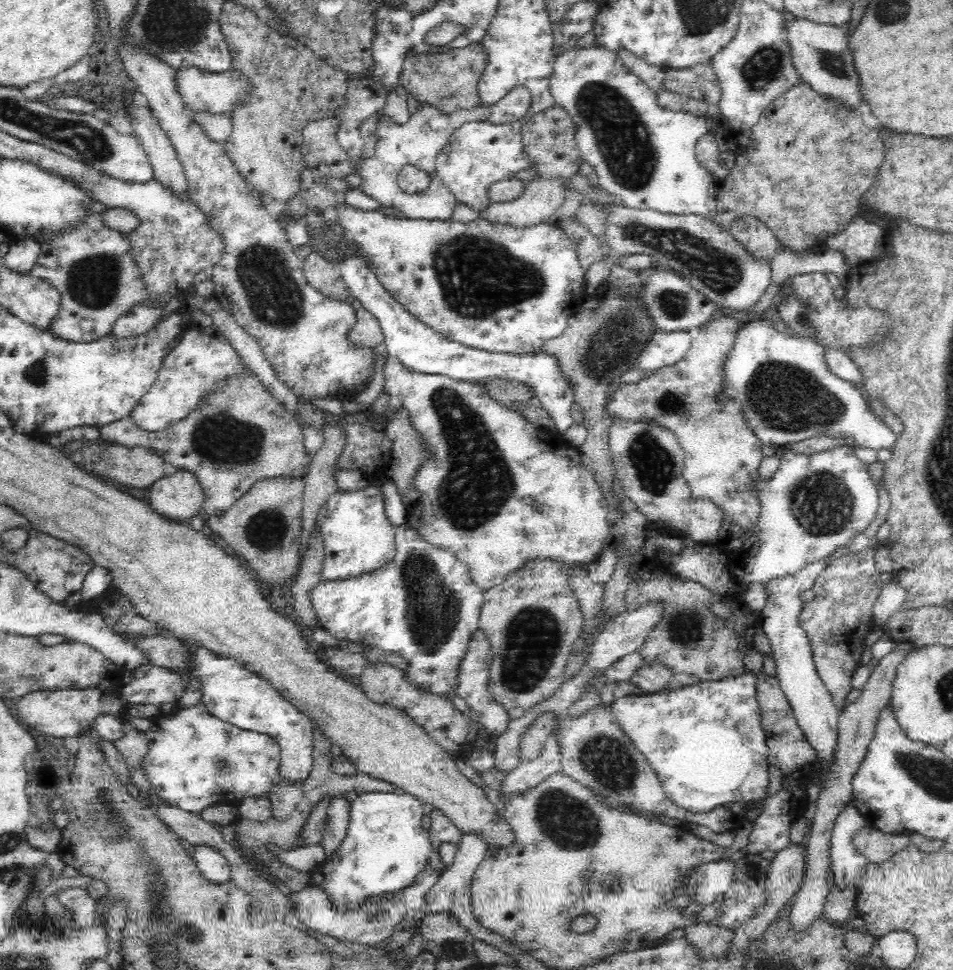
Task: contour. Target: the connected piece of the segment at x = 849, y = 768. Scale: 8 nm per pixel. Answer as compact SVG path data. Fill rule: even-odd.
M897 643L896 648L886 654L872 668L870 678L861 690L860 696L854 704L845 706L838 720L838 743L836 746L836 758L832 759L831 770L825 778L825 785L819 793L816 801L816 814L809 830L808 846L806 846L805 856L805 877L802 886L795 893L794 898L789 904L787 913L788 922L792 924L792 930L804 930L816 919L826 918L824 916L824 903L830 894L833 886L830 880L829 848L831 845L831 831L834 827L836 818L846 800L852 799L852 778L854 772L858 770L860 762L867 754L868 746L874 739L875 726L880 720L881 710L889 705L891 698L891 688L894 683L898 665L904 657L915 646L910 643Z

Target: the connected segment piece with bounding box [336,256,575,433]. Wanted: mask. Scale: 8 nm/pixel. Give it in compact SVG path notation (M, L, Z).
M346 256L336 265L343 281L351 293L358 298L362 306L371 312L379 322L386 344L387 354L395 356L407 369L420 374L442 374L454 380L476 382L480 378L505 378L517 380L531 386L541 402L541 407L554 419L555 428L562 433L574 420L570 408L575 398L564 375L560 373L558 361L544 350L534 354L500 354L470 348L447 340L439 333L432 331L428 325L413 317L390 293L380 284L375 272L371 272L361 258Z

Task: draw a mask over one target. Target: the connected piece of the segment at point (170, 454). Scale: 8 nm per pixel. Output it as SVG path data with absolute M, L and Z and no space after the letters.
M254 372L240 378L228 374L197 409L164 430L147 432L128 416L101 426L99 431L103 441L128 448L152 448L174 468L196 475L204 493L205 516L223 513L257 481L273 477L303 479L312 458L305 451L297 419L272 397Z

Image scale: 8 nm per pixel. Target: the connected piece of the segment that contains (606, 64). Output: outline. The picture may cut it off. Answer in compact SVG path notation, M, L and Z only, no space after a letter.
M590 45L587 48L572 48L566 53L560 53L556 56L553 71L550 77L550 90L554 97L555 104L561 106L571 116L575 125L575 139L581 152L583 162L588 162L598 178L598 184L606 190L608 194L616 196L623 206L635 208L636 210L654 210L660 214L668 215L696 215L703 216L713 221L717 214L717 203L720 193L720 182L708 173L706 169L700 166L695 155L695 146L698 139L708 133L716 131L712 117L706 115L693 115L686 111L664 110L656 103L655 90L650 89L642 79L636 77L632 71L629 71L620 57L616 53L600 46Z

